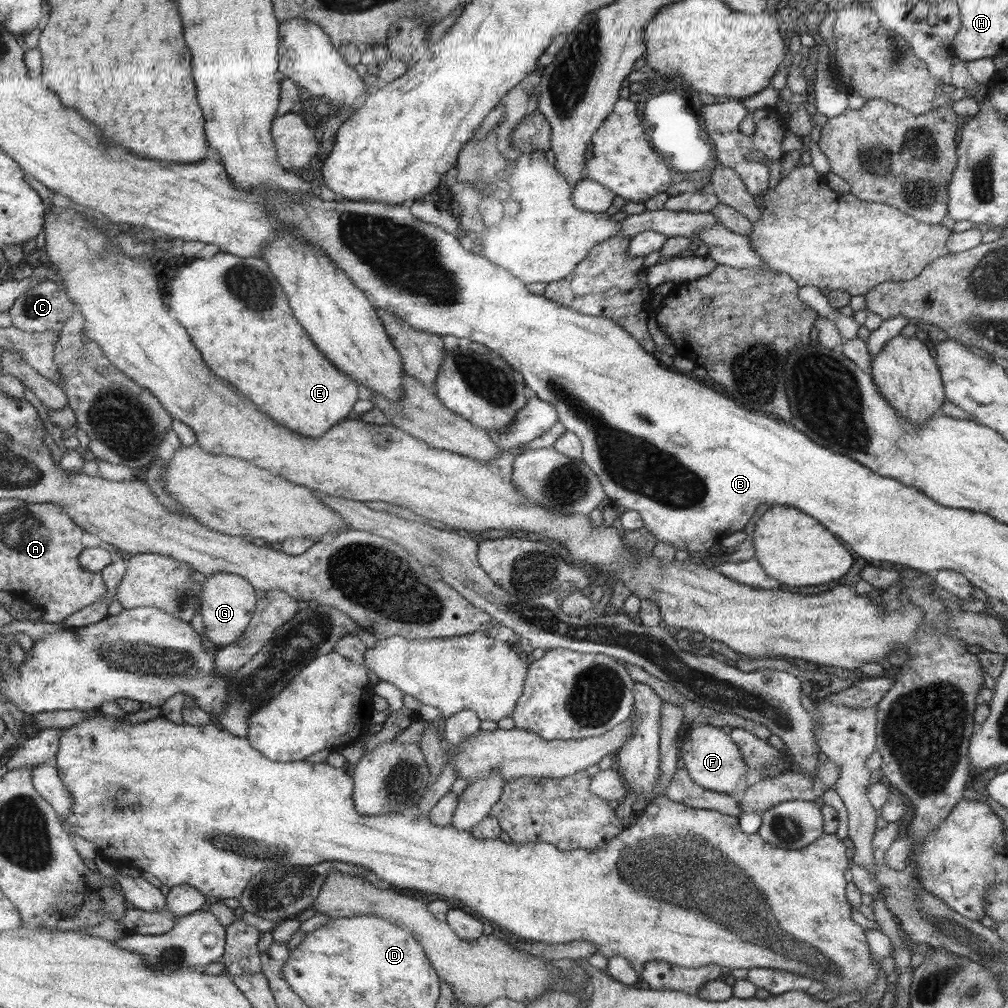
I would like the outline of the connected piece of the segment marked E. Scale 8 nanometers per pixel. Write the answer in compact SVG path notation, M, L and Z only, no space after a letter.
M218 252L209 260L191 259L178 271L170 282L168 307L175 320L191 332L195 348L203 352L203 360L211 364L215 376L231 380L239 392L259 404L267 416L279 420L285 428L303 436L319 438L334 424L341 423L357 402L357 383L350 376L339 372L332 362L315 348L315 344L305 334L305 329L297 324L294 313L289 310L289 298L283 294L281 285L270 273L270 266L259 256L240 257Z

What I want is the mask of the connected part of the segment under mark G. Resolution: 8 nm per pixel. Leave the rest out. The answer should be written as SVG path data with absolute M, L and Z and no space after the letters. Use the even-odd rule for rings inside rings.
M218 572L213 576L207 576L201 584L200 614L205 637L214 648L227 647L243 635L253 619L254 609L257 607L257 600L253 595L254 587L243 577L229 572Z

